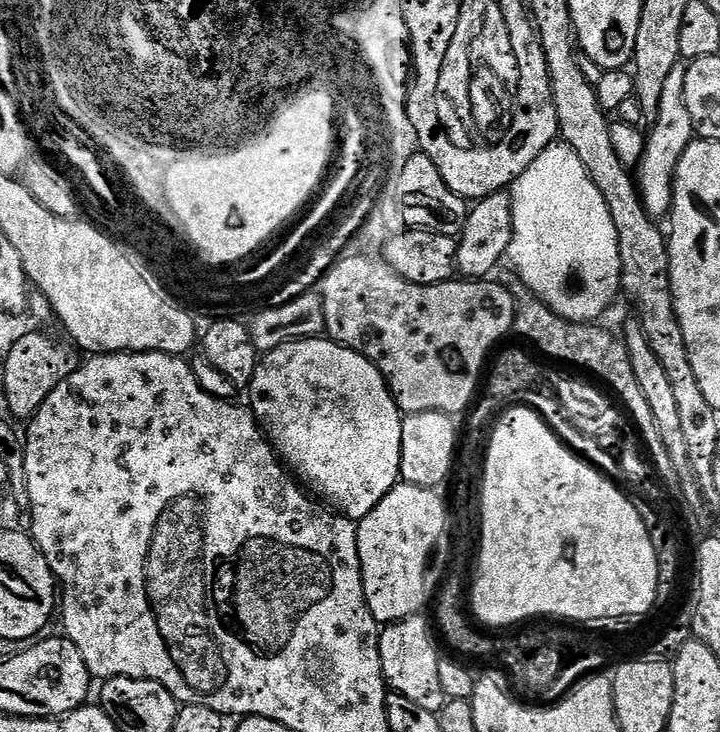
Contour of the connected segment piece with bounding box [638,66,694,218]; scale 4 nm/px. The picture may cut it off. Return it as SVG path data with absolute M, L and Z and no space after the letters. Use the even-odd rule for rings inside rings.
M677 66L670 70L670 75L666 81L666 86L662 89L662 106L658 118L651 125L652 133L648 136L648 145L644 148L644 153L640 156L640 176L638 175L638 191L640 199L644 202L644 209L653 218L667 217L672 207L672 185L676 179L676 167L686 150L686 146L692 143L694 133L690 122L690 110L686 110L686 67Z

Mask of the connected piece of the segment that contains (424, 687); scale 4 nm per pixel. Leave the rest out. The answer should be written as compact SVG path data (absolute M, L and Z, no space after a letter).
M423 615L408 616L387 625L380 633L380 657L384 671L384 683L391 691L410 698L410 702L422 706L422 710L440 713L446 699L442 690L442 681L438 679L438 662L442 652L436 649L432 641L432 632L423 620Z

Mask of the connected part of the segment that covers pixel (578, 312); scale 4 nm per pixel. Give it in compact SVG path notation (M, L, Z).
M555 140L510 186L512 234L507 261L516 267L520 281L554 314L575 324L591 324L607 310L621 291L621 251L618 232L602 192L586 174L578 156L564 141Z

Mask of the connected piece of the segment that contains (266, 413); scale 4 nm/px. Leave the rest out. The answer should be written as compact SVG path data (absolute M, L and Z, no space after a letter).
M327 338L291 340L290 343L284 344L280 348L275 348L274 351L267 353L261 359L260 365L256 367L256 373L252 379L250 395L252 395L250 407L252 413L256 415L256 423L260 425L265 437L267 437L273 449L278 453L279 459L299 477L303 487L309 493L315 494L317 492L321 496L319 499L325 505L331 506L337 513L347 516L349 520L353 522L363 520L364 516L370 514L370 510L374 510L374 506L378 506L378 502L382 502L382 498L386 498L388 491L400 480L404 416L400 407L396 405L396 399L392 397L392 391L388 389L388 383L385 382L384 375L362 354L358 354L349 348L344 348L340 344L335 344L333 340Z

